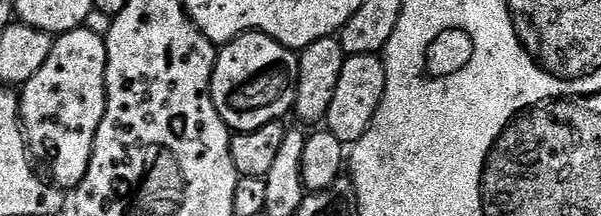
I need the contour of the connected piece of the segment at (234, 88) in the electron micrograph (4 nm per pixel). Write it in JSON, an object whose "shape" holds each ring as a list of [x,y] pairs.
{"shape":[[[249,30],[238,38],[225,43],[218,50],[218,59],[210,77],[210,95],[216,104],[216,112],[231,131],[241,132],[255,130],[269,122],[285,119],[294,109],[296,92],[298,91],[298,54],[280,44],[272,36],[261,34],[259,30]]]}

